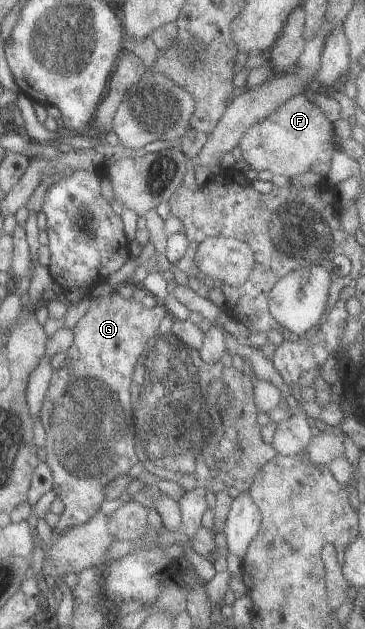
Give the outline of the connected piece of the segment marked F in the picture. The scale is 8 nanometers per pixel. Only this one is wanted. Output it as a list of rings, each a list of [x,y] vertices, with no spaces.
[[[298,93],[287,98],[278,108],[267,114],[262,120],[254,121],[242,133],[238,139],[238,148],[244,162],[256,171],[268,170],[273,175],[282,175],[284,178],[291,179],[296,174],[306,171],[318,173],[321,177],[327,176],[329,162],[335,148],[330,140],[333,138],[333,123],[328,121],[320,108],[308,101],[303,93]]]

